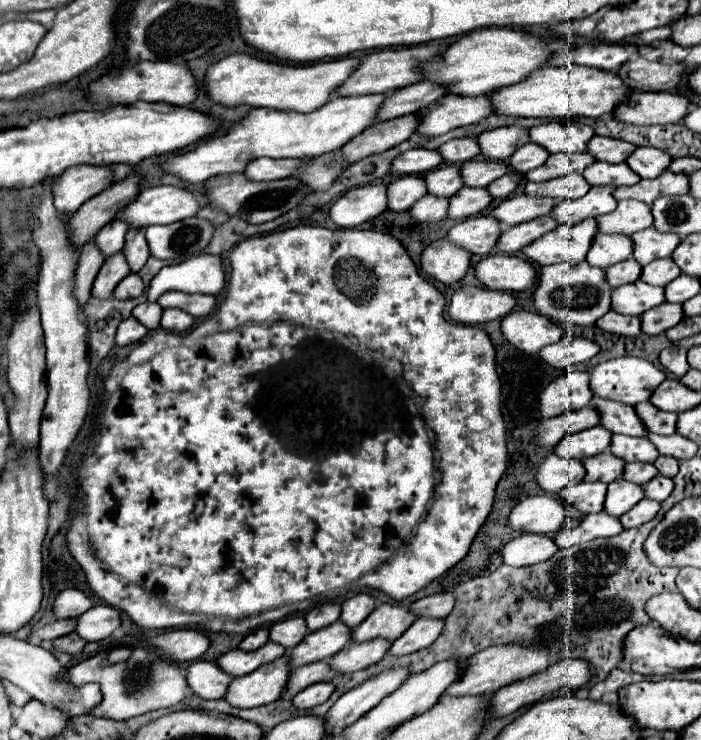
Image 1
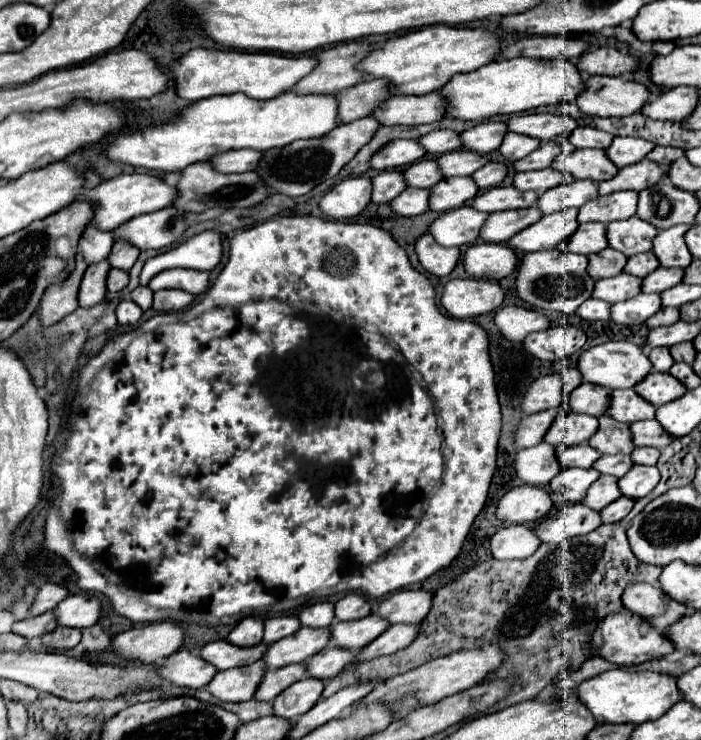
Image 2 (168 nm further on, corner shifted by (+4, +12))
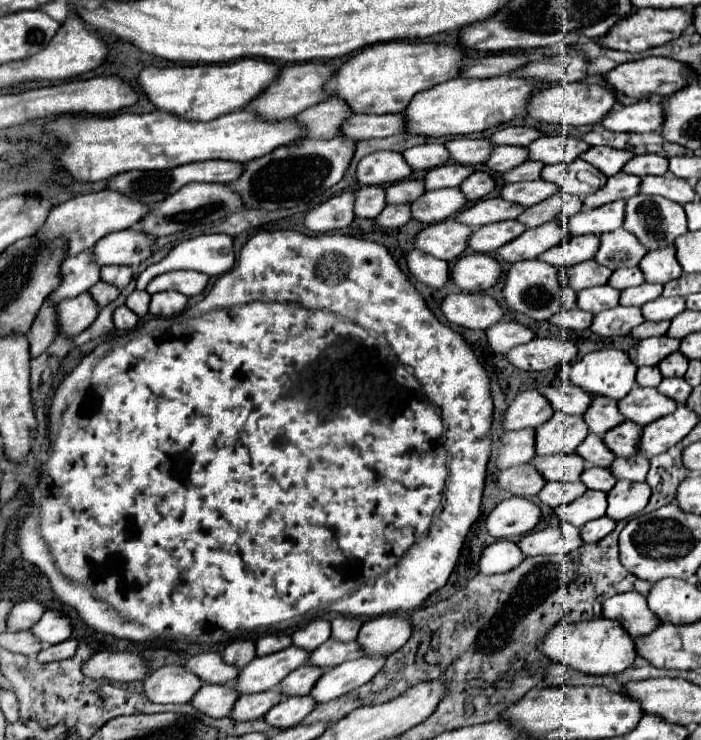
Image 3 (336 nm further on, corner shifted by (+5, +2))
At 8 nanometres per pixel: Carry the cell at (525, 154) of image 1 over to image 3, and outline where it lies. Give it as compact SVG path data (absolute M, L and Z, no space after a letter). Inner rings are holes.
M495 146L493 154L487 160L487 166L493 172L505 174L505 172L513 170L515 166L519 166L519 164L523 164L527 160L529 160L527 148L521 148L521 146Z

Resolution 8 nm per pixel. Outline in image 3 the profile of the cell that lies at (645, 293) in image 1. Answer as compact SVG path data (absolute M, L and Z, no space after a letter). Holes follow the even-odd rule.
M605 284L605 286L581 290L577 294L577 308L591 312L591 314L599 314L603 310L619 306L619 298L621 298L621 290Z

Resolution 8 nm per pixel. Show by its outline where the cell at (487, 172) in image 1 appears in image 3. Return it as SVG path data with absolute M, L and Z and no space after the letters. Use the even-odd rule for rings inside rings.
M447 162L443 166L437 166L427 172L425 176L425 188L437 190L437 188L449 188L449 186L461 186L465 178L473 174L471 166L463 166L457 162Z

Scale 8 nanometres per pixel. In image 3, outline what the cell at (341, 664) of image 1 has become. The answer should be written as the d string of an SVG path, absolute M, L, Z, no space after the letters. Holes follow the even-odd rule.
M305 664L297 670L293 670L283 682L281 682L281 690L285 690L285 696L305 696L313 690L313 686L317 684L317 680L325 674L325 668L313 666L313 664Z

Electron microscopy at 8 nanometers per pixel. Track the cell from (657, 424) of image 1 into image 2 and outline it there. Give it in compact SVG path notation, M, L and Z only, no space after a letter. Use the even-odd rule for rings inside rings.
M634 390L630 392L610 392L610 412L606 416L618 420L618 422L638 422L654 418L656 408L642 400Z

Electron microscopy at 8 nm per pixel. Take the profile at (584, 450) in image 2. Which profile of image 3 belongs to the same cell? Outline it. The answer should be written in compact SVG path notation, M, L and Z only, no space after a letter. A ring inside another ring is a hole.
M555 454L555 456L535 456L533 466L541 470L541 474L551 480L561 482L577 482L581 472L585 470L585 460L579 454Z

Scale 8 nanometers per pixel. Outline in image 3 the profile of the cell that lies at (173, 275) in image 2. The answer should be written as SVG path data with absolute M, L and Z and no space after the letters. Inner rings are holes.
M167 272L161 274L157 278L153 278L147 286L149 294L157 294L157 292L167 292L167 290L175 290L181 292L185 296L197 296L205 290L209 282L209 276L201 274L201 272Z

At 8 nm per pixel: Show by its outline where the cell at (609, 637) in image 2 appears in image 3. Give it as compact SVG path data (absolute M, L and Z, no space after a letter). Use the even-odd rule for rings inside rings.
M599 618L585 624L559 622L547 634L545 642L539 644L539 650L551 660L559 660L573 670L579 670L583 674L593 674L593 676L625 672L637 660L637 648L633 644L633 638L625 632L625 628L619 622L609 618Z

